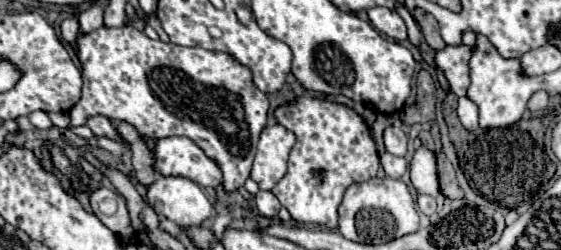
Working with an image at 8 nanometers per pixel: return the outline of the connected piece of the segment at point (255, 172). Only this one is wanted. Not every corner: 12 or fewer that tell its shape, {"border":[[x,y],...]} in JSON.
{"border":[[262,130],[250,172],[260,190],[286,176],[294,134]]}

